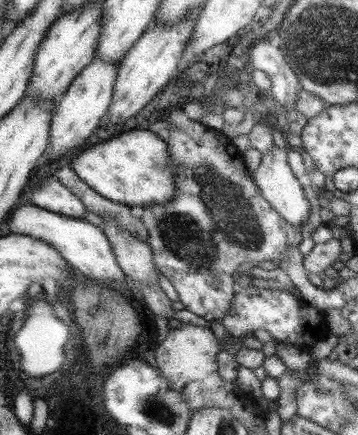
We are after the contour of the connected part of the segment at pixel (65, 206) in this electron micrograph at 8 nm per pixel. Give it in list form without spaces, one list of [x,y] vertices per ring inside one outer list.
[[[48,176],[46,183],[40,183],[31,190],[30,203],[48,211],[83,219],[82,202],[68,191],[55,176]]]

